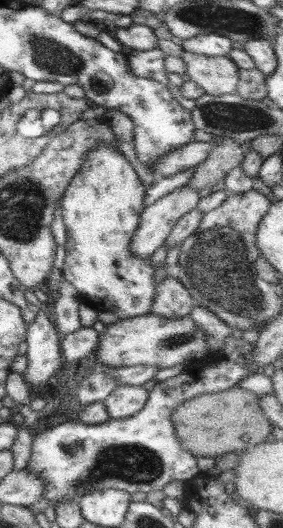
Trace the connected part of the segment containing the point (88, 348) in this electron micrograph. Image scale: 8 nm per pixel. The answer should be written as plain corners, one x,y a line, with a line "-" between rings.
81,327
69,334
61,335
60,345
65,361
75,362
85,356
96,356
99,333
93,327

